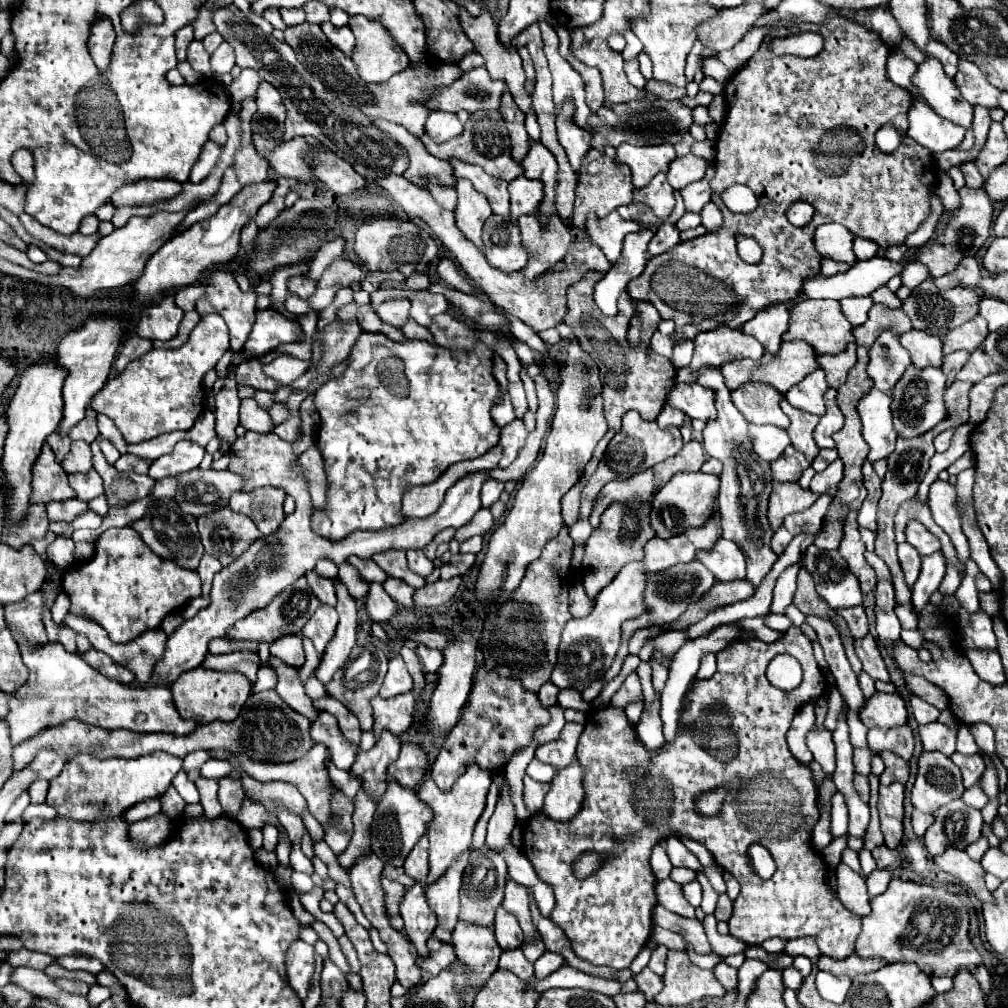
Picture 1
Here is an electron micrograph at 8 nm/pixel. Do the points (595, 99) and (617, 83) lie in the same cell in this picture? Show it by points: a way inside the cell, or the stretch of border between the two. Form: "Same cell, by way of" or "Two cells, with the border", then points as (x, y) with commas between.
Two cells, with the border (571, 55), (575, 55), (575, 58), (578, 58), (583, 64), (586, 64), (587, 66), (598, 68), (598, 71), (601, 73), (605, 93), (604, 107)

